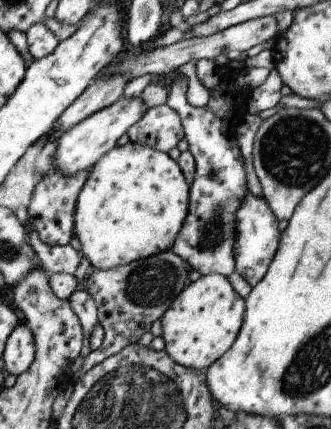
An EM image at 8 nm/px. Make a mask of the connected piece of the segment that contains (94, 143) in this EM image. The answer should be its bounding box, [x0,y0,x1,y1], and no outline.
[55,96,147,174]

